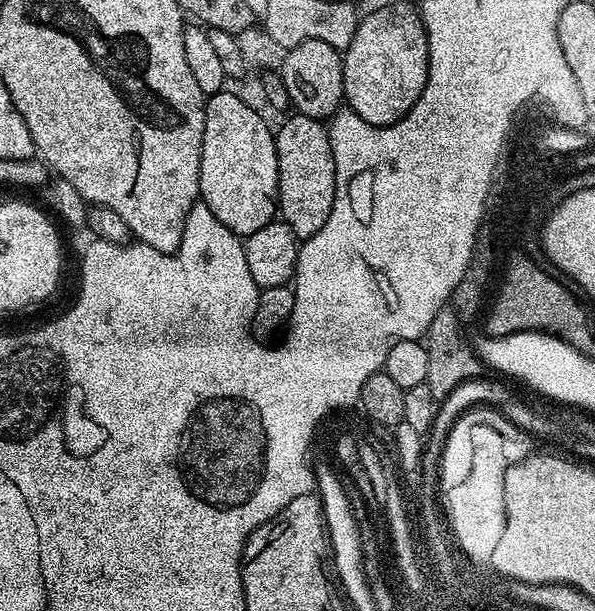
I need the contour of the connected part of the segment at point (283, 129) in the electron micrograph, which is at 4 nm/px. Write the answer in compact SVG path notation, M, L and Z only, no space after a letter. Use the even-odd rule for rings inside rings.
M291 113L278 124L274 132L279 170L279 198L277 211L282 222L293 229L300 241L312 239L329 221L335 196L335 162L333 149L327 136L327 127L308 115ZM284 122L284 123L283 123ZM283 123L283 124L282 124Z

